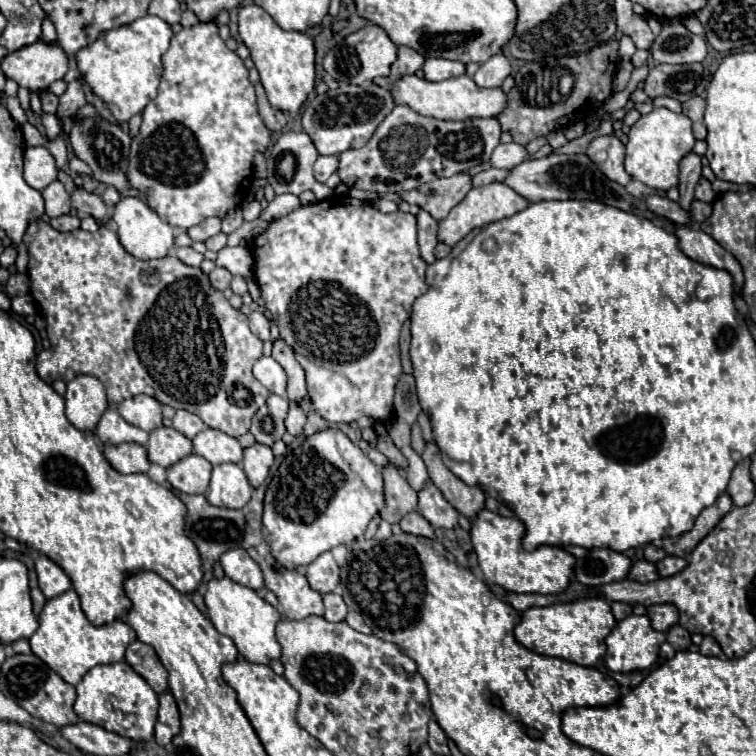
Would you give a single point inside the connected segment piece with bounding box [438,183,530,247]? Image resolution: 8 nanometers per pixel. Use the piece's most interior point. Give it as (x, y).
(496, 201)

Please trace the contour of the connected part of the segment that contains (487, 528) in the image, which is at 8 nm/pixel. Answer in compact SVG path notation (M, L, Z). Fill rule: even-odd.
M488 509L478 513L478 519L472 521L472 545L478 555L478 565L484 573L486 583L496 583L514 593L562 593L574 579L576 557L564 551L562 547L538 547L528 553L522 547L522 537L526 527L516 517L500 517Z

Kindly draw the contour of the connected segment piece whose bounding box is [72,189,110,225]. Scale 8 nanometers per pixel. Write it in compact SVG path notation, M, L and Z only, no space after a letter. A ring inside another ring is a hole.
M76 189L72 193L72 207L76 207L78 211L82 211L86 215L92 215L102 225L106 225L110 221L110 213L108 213L108 207L104 205L104 201L94 193L86 193L84 189Z

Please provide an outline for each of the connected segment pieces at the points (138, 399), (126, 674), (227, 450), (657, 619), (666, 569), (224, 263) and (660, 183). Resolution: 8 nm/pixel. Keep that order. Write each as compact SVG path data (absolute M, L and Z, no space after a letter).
M136 395L116 405L116 411L132 425L152 431L162 427L162 405L148 397L148 395Z
M126 663L96 665L84 679L76 685L78 699L74 711L80 719L100 725L106 731L118 733L130 741L150 741L154 739L154 725L158 717L158 695L154 689Z
M204 429L200 435L192 439L194 453L208 459L212 465L220 463L240 463L242 447L236 437L230 437L216 429Z
M668 603L652 605L652 607L648 607L648 617L650 617L652 627L656 631L666 633L672 625L678 623L678 609L674 605L668 605Z
M666 555L662 561L656 563L658 571L662 577L672 577L676 573L680 573L684 567L686 567L686 559L682 557L672 557L672 555Z
M224 247L224 249L220 249L216 265L228 269L232 275L244 277L248 283L248 293L252 295L254 301L258 301L260 289L258 289L258 283L254 279L254 271L252 271L254 259L246 247Z
M652 109L648 115L642 115L628 133L626 145L626 171L632 179L642 181L650 189L668 191L678 185L678 165L684 155L694 147L692 121L686 115L672 113L670 109Z

